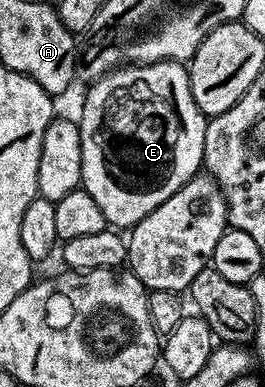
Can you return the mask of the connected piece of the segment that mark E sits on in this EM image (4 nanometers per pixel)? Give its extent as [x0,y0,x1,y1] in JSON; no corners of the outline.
[78,60,208,230]

